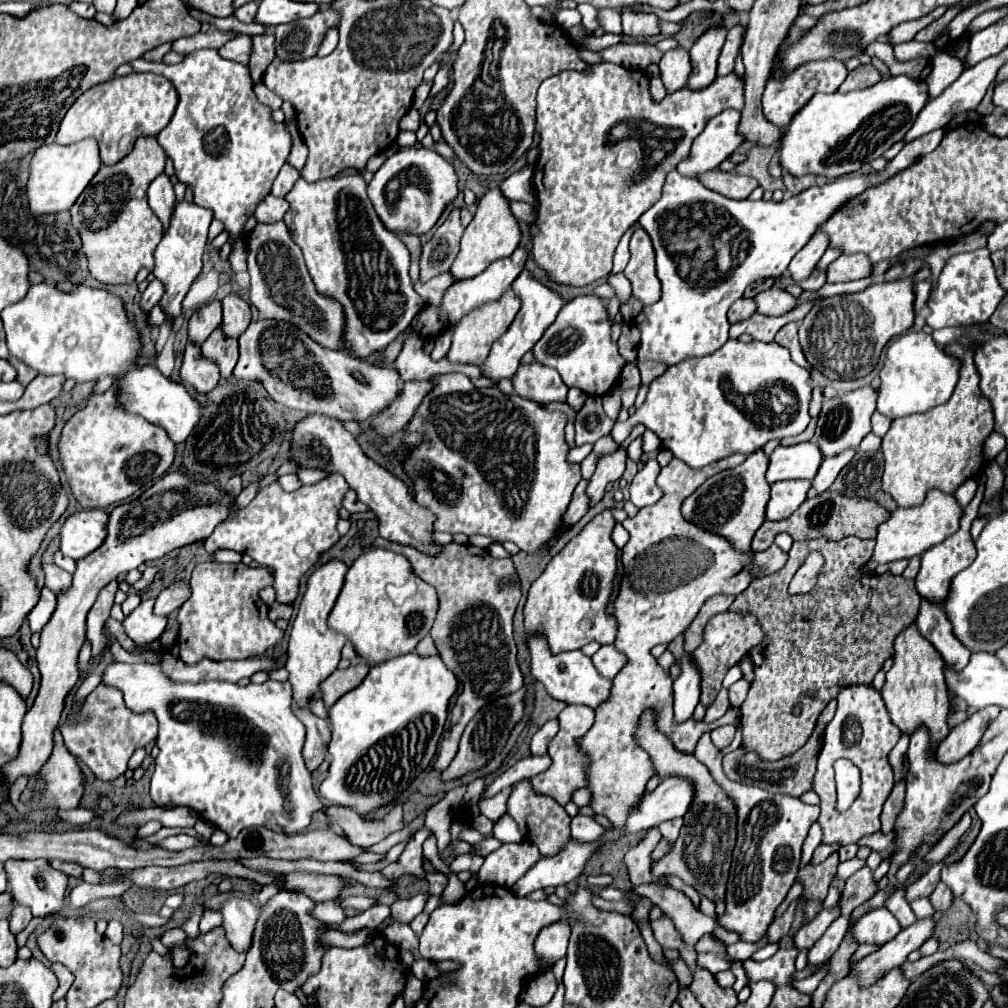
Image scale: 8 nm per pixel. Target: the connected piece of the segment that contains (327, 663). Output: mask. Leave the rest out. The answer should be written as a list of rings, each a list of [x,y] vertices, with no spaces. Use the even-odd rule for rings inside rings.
[[[329,561],[327,565],[317,569],[307,581],[307,591],[303,595],[299,615],[293,623],[289,651],[287,651],[289,657],[287,657],[287,665],[285,665],[285,669],[289,671],[289,683],[293,687],[293,699],[295,699],[297,707],[307,707],[311,699],[321,697],[321,691],[319,691],[321,681],[325,681],[339,665],[341,649],[343,649],[347,637],[329,629],[327,617],[343,587],[345,573],[347,573],[347,567],[341,561]]]

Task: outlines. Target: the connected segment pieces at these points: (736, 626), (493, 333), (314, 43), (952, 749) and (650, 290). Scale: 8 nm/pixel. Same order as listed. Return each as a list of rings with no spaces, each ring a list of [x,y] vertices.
[[[723,611],[715,617],[711,617],[705,625],[703,643],[693,651],[693,659],[697,667],[701,669],[701,703],[707,707],[713,703],[715,695],[721,689],[725,673],[737,665],[753,647],[757,647],[763,641],[765,633],[761,631],[759,619],[751,613],[739,613],[739,611]]]
[[[509,289],[497,301],[483,303],[475,311],[469,311],[469,315],[465,315],[463,319],[459,319],[459,323],[455,323],[453,343],[447,353],[447,359],[453,363],[479,365],[483,361],[483,357],[487,355],[487,351],[491,349],[491,343],[495,339],[499,339],[499,335],[503,335],[503,331],[507,331],[507,327],[513,323],[519,309],[521,309],[521,299],[517,297],[517,293],[513,289]]]
[[[323,7],[307,19],[297,19],[275,27],[275,47],[279,59],[309,59],[317,55],[329,29],[337,27],[341,15],[333,7]]]
[[[999,707],[981,709],[981,711],[973,713],[967,721],[953,727],[951,733],[947,735],[947,739],[937,749],[937,761],[945,765],[945,763],[955,763],[955,761],[967,757],[977,747],[985,729],[999,715],[999,711],[1001,711]]]
[[[641,229],[633,231],[629,251],[631,251],[631,261],[623,273],[631,281],[633,295],[643,305],[653,305],[661,297],[661,283],[655,275],[655,251],[645,231]]]

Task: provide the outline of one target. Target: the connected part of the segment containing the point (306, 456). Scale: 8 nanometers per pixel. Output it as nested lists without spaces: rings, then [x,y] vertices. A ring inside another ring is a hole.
[[[311,415],[299,421],[293,431],[293,459],[301,467],[323,467],[329,473],[333,471],[343,473],[347,485],[359,495],[363,503],[369,505],[369,509],[377,513],[379,535],[383,539],[409,545],[421,551],[423,555],[431,555],[431,557],[441,553],[443,547],[433,539],[433,523],[437,517],[411,497],[409,487],[401,479],[397,479],[385,467],[377,465],[373,459],[365,457],[353,435],[345,431],[345,427],[339,421],[321,415]]]

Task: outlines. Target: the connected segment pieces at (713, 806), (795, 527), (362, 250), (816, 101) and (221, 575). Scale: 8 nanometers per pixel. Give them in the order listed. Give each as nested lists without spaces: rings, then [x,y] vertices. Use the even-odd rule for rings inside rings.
[[[643,715],[643,727],[639,727],[639,743],[647,747],[647,753],[651,755],[659,777],[665,779],[671,775],[683,775],[695,783],[695,803],[691,803],[691,811],[687,811],[687,815],[683,817],[683,831],[675,841],[671,855],[665,855],[659,863],[655,863],[651,873],[677,875],[685,883],[695,887],[701,895],[723,899],[731,867],[731,851],[737,839],[737,807],[733,799],[721,785],[715,783],[703,763],[699,763],[693,755],[679,755],[679,751],[675,751],[671,743],[667,743],[667,739],[659,735],[659,731],[655,731],[655,715]]]
[[[825,491],[813,499],[807,499],[793,515],[780,521],[766,520],[762,526],[756,531],[751,549],[755,553],[755,567],[763,565],[765,573],[777,571],[783,567],[785,557],[781,555],[781,549],[767,549],[773,544],[775,536],[780,532],[790,533],[793,541],[801,541],[801,539],[817,539],[817,537],[825,537],[825,539],[843,539],[849,535],[855,535],[859,539],[873,539],[877,535],[877,527],[889,519],[889,511],[885,507],[881,507],[877,501],[873,499],[865,499],[865,497],[847,497],[839,491]]]
[[[343,175],[315,183],[299,179],[285,199],[289,201],[289,211],[283,221],[305,255],[315,289],[343,307],[345,327],[339,347],[355,359],[383,365],[385,361],[373,361],[371,355],[385,351],[423,307],[423,299],[409,279],[407,247],[397,235],[385,231],[379,217],[375,217],[367,197],[367,183],[361,175]]]
[[[909,75],[899,77],[887,77],[875,83],[873,87],[861,89],[861,91],[849,91],[849,93],[817,93],[811,97],[811,101],[793,117],[793,123],[785,129],[785,137],[781,139],[781,167],[791,173],[793,177],[803,175],[817,175],[821,179],[837,179],[849,173],[855,173],[863,165],[871,163],[873,159],[881,157],[891,145],[901,141],[905,133],[915,123],[919,111],[929,101],[929,89],[927,83],[921,79],[913,79]]]
[[[199,563],[191,577],[191,597],[179,609],[177,621],[181,625],[179,657],[187,665],[201,659],[225,661],[247,659],[275,647],[283,631],[269,621],[267,605],[259,599],[259,591],[271,585],[271,573],[263,567],[247,567],[243,563]]]

